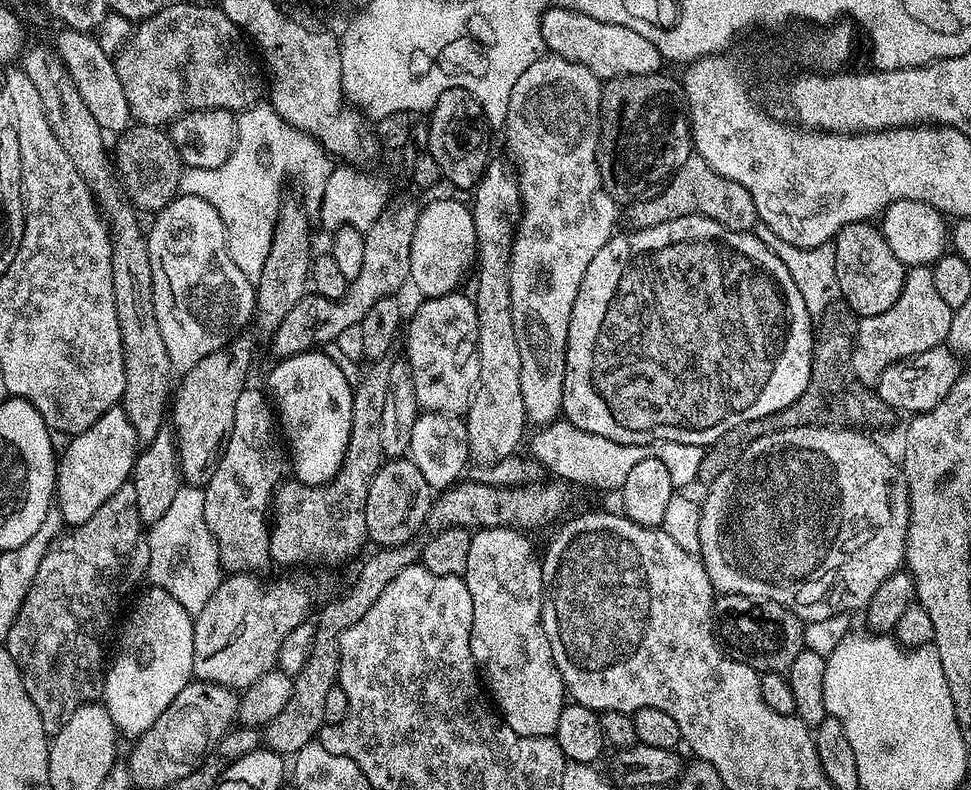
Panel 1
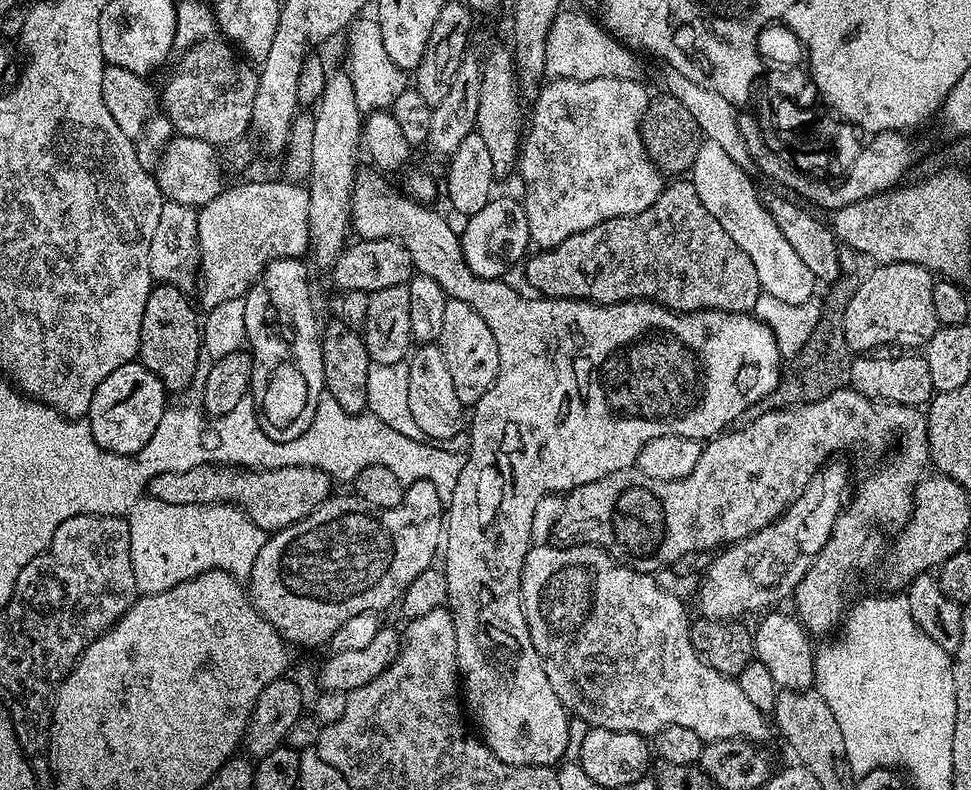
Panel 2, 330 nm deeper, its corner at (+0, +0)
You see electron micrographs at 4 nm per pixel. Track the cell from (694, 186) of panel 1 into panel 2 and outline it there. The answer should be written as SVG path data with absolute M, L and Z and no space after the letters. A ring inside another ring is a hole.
M691 179L673 180L676 181L673 184L671 181L642 214L610 218L598 226L590 226L590 230L566 238L566 242L558 246L537 251L537 256L529 255L528 265L524 268L529 286L537 288L541 297L569 302L622 304L647 298L676 314L705 310L751 313L762 291L754 262L750 262L742 246L722 230L722 222L702 206L702 198L698 198L698 190L694 190Z

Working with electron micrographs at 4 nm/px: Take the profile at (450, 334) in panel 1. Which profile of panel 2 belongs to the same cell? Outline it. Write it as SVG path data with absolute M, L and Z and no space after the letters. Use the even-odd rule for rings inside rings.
M449 300L442 321L442 334L438 341L442 350L442 358L446 360L446 367L450 370L450 378L454 378L454 390L458 390L458 402L465 406L475 406L496 382L496 375L500 373L500 359L498 358L498 342L494 342L494 334L490 334L490 326L482 322L478 310L466 306L466 302Z

